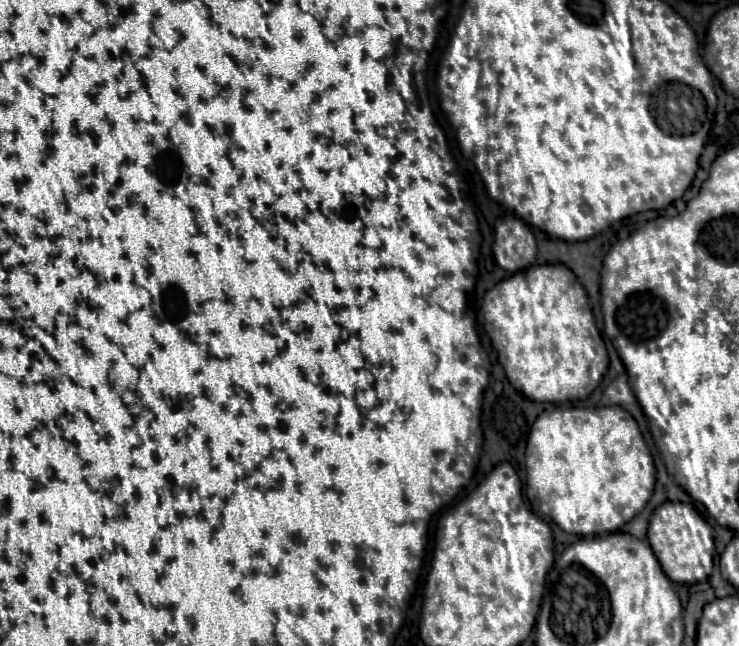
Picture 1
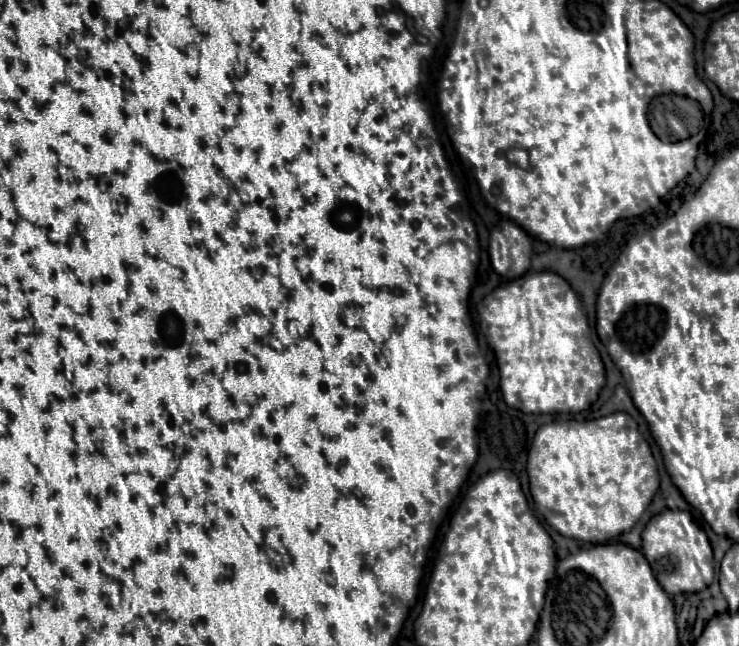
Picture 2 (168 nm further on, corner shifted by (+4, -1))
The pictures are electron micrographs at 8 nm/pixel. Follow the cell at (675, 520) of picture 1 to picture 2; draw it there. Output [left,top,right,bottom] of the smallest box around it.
[643,509,714,593]

